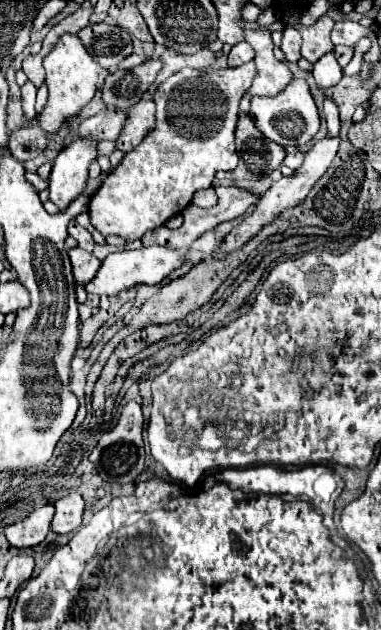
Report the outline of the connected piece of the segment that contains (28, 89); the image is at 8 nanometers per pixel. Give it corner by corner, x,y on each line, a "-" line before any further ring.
27,82
23,88
21,88
21,98
23,98
23,112
25,112
25,118
35,118
35,94
37,94
37,88

